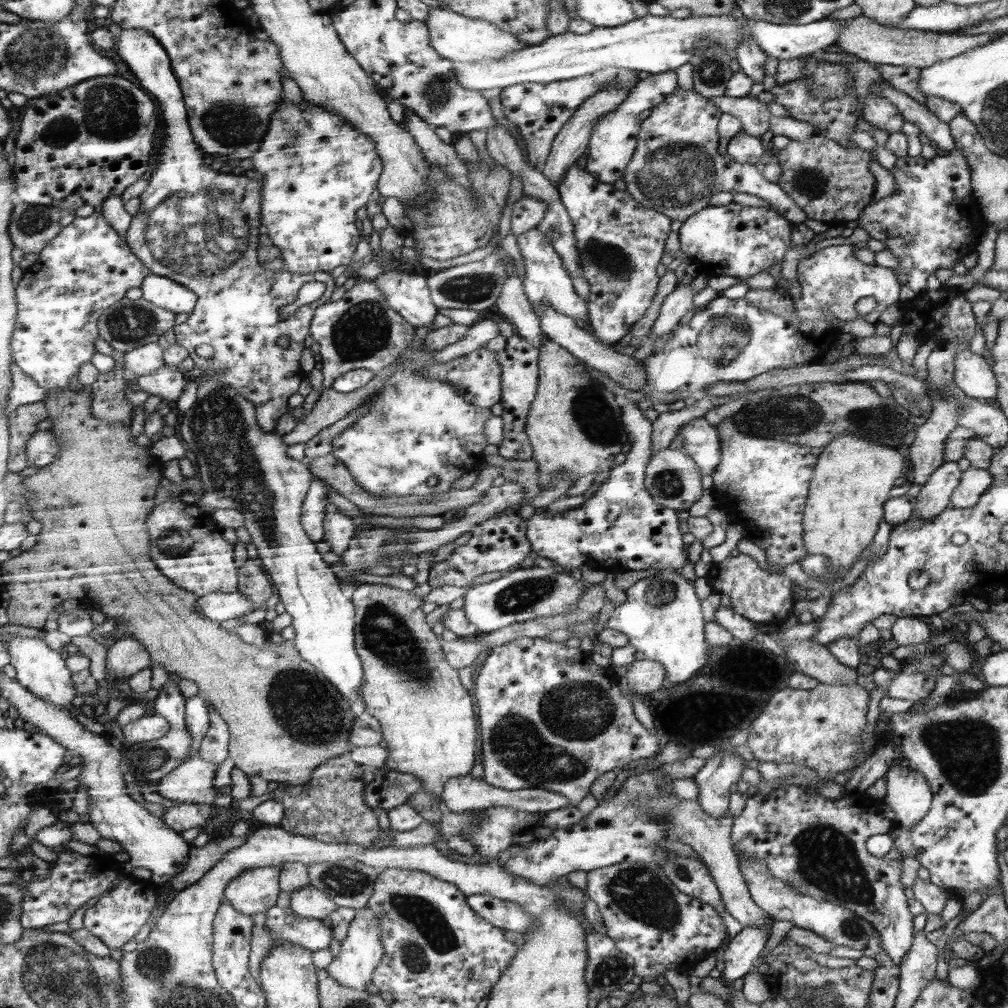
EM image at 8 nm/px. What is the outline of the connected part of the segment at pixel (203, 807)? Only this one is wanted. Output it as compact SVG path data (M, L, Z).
M180 803L170 807L164 807L161 819L168 828L182 833L182 830L196 828L205 824L214 810L214 804L188 804Z

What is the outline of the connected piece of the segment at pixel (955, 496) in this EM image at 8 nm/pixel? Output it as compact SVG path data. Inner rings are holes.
M969 467L961 474L959 486L951 494L951 508L975 507L992 481L986 469Z

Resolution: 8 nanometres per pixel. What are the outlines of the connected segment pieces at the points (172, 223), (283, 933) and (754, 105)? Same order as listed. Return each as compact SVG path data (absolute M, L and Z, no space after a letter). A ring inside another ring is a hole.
M135 28L123 30L115 42L115 50L115 57L121 62L125 71L131 78L136 79L142 88L146 88L146 91L154 97L155 103L159 104L164 125L164 142L160 144L157 153L159 163L156 164L156 170L148 180L148 188L140 194L142 208L133 216L128 230L125 230L125 239L131 251L147 265L151 274L182 284L196 294L197 301L189 318L184 323L175 324L173 331L177 344L186 348L195 365L206 372L205 376L200 377L201 381L214 379L243 393L252 404L255 404L260 429L272 432L276 420L284 416L284 412L288 412L288 398L298 392L300 382L308 375L306 372L296 374L300 370L299 360L304 350L304 338L311 334L308 332L308 328L311 328L310 320L314 318L320 305L330 301L336 284L328 272L314 274L276 272L262 264L258 259L259 236L262 233L260 227L262 184L258 179L247 178L245 175L236 176L233 173L226 174L211 170L205 163L208 154L199 148L191 131L183 89L175 75L170 55L156 37L145 30ZM313 281L326 285L324 294L309 305L301 306L294 314L282 318L279 310L294 302L302 286ZM280 336L290 338L290 345L287 348L276 343ZM200 344L213 346L215 351L211 358L206 359L196 353L196 347Z
M275 906L265 912L266 926L272 936L292 941L312 952L328 948L333 939L331 927L323 921L297 915L290 906Z
M712 96L709 98L723 113L731 114L743 126L750 136L762 137L770 128L770 109L768 104L758 101L757 97L734 98L730 96Z

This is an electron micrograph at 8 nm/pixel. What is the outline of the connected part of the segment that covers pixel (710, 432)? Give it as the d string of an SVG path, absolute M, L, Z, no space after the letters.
M696 418L684 424L676 434L688 456L700 465L703 474L712 476L722 458L719 431L706 418Z

